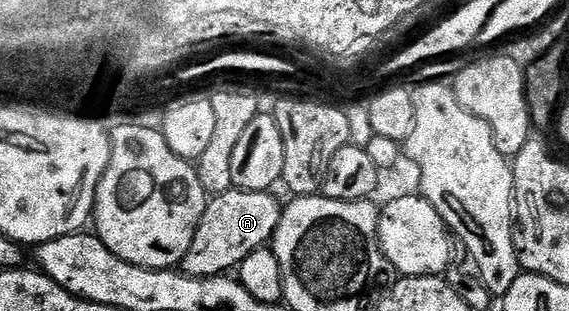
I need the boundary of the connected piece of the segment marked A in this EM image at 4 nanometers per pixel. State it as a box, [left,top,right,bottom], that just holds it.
[180,188,283,276]

